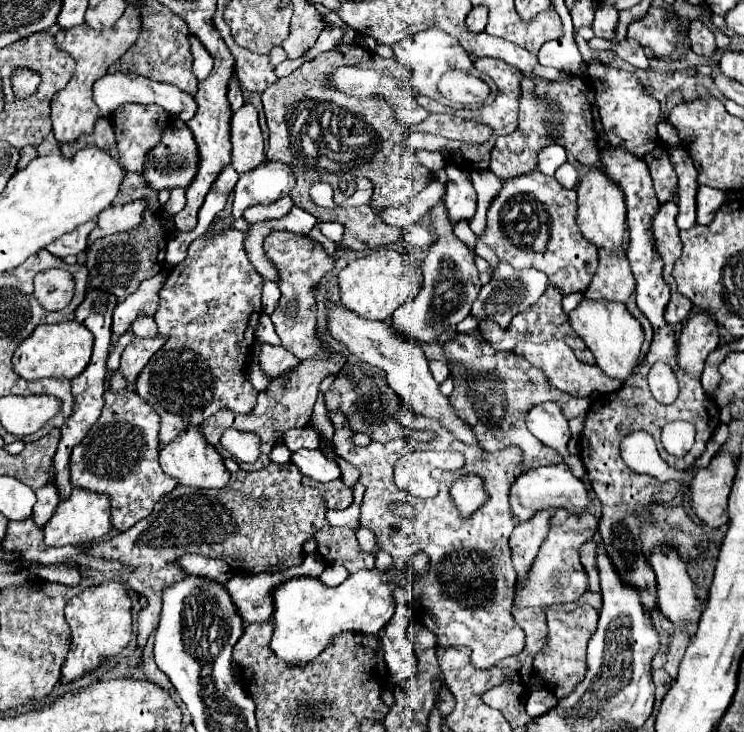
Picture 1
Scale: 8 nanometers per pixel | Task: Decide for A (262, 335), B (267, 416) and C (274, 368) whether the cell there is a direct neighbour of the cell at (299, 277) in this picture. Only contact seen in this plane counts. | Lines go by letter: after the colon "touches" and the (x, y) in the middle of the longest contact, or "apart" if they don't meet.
A: touches (275, 330)
B: touches (316, 357)
C: touches (291, 352)

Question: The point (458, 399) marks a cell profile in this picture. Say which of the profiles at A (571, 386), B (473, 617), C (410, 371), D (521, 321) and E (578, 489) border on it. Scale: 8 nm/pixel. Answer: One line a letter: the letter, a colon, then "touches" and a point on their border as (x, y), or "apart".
A: touches (546, 379)
B: touches (509, 448)
C: touches (468, 423)
D: touches (494, 348)
E: touches (541, 466)

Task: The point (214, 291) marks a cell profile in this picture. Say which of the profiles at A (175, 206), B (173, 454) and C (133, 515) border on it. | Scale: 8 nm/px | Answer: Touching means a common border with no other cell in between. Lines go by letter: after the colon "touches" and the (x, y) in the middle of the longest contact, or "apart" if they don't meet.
A: apart
B: touches (180, 435)
C: touches (155, 411)

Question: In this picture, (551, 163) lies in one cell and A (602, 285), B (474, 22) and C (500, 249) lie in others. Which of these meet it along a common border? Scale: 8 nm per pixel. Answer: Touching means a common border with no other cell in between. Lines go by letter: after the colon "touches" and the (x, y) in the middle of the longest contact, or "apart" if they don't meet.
A: apart
B: apart
C: touches (545, 174)

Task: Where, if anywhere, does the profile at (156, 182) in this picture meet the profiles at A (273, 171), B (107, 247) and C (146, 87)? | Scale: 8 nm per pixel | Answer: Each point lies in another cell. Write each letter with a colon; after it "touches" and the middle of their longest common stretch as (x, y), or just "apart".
A: apart
B: touches (148, 183)
C: touches (179, 119)

